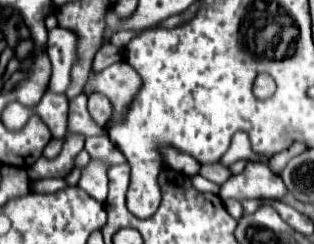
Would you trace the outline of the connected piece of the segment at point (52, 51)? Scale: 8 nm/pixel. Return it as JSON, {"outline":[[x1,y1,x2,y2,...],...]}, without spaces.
{"outline":[[51,29,47,53,53,65,49,91,65,93,69,87,69,71,75,63,75,35,67,29]]}

